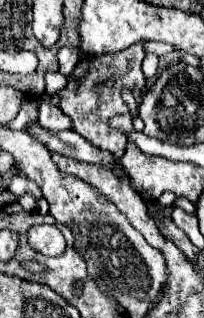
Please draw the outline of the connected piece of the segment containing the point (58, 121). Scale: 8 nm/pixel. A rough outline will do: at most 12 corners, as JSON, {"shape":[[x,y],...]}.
{"shape":[[48,99],[38,121],[50,131],[72,129],[68,117]]}

